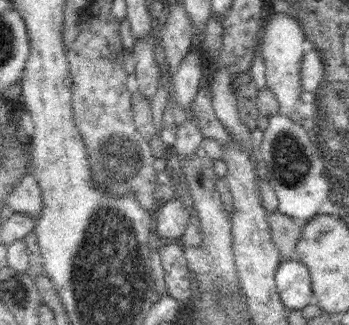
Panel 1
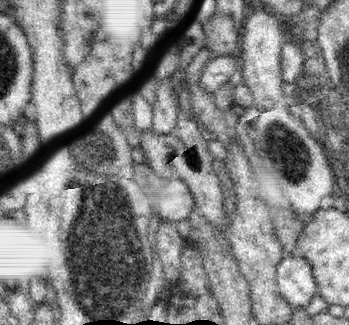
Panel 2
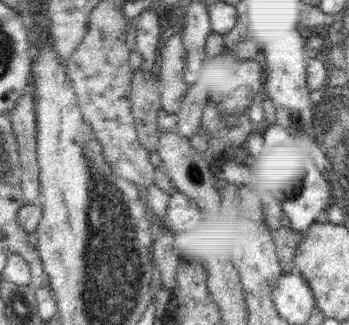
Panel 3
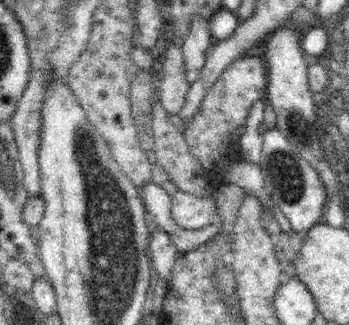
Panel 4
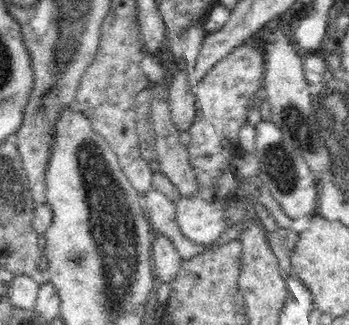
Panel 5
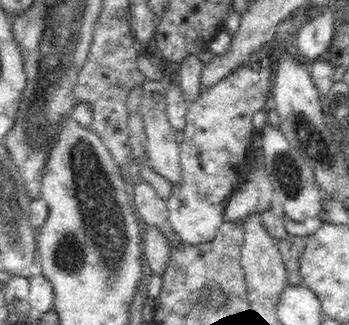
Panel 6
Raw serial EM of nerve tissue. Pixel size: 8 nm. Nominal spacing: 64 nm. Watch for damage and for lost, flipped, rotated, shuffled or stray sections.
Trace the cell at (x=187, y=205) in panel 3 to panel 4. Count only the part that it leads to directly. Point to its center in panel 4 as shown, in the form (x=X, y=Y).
(x=187, y=212)

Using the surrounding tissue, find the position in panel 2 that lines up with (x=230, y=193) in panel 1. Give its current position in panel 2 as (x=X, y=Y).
(x=227, y=177)

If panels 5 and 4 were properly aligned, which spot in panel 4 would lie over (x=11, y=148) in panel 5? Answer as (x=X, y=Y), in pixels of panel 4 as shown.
(x=6, y=137)

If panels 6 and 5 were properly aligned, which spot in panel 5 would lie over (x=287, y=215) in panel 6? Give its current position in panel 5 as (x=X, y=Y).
(x=279, y=212)

